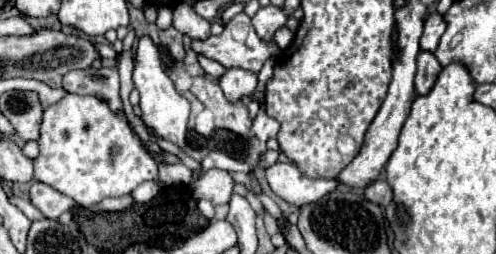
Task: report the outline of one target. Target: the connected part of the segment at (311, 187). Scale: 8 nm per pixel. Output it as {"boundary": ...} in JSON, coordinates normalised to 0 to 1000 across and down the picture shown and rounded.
{"boundary":[[[591,638],[579,646],[550,646],[534,669],[534,701],[546,732],[546,748],[579,787],[591,811],[615,811],[627,795],[639,795],[647,772],[675,748],[683,724],[679,709],[655,709],[655,701],[619,701],[603,677],[603,661]]]}

